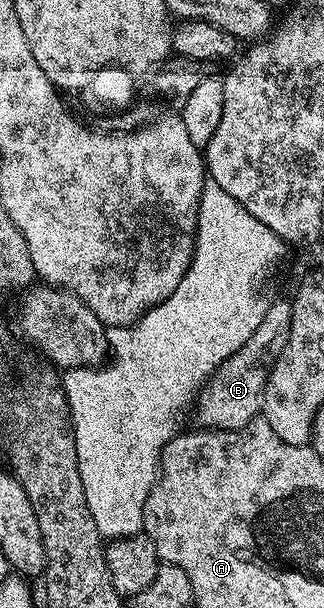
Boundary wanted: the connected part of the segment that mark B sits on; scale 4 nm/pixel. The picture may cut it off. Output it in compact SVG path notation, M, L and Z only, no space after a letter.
M272 301L268 305L265 316L261 316L261 324L257 324L257 332L222 362L215 369L215 375L203 385L197 399L197 414L199 410L200 427L208 430L236 430L245 428L254 418L260 417L263 409L263 393L265 384L271 375L277 356L285 348L289 340L289 328L293 324L293 312L290 301Z

